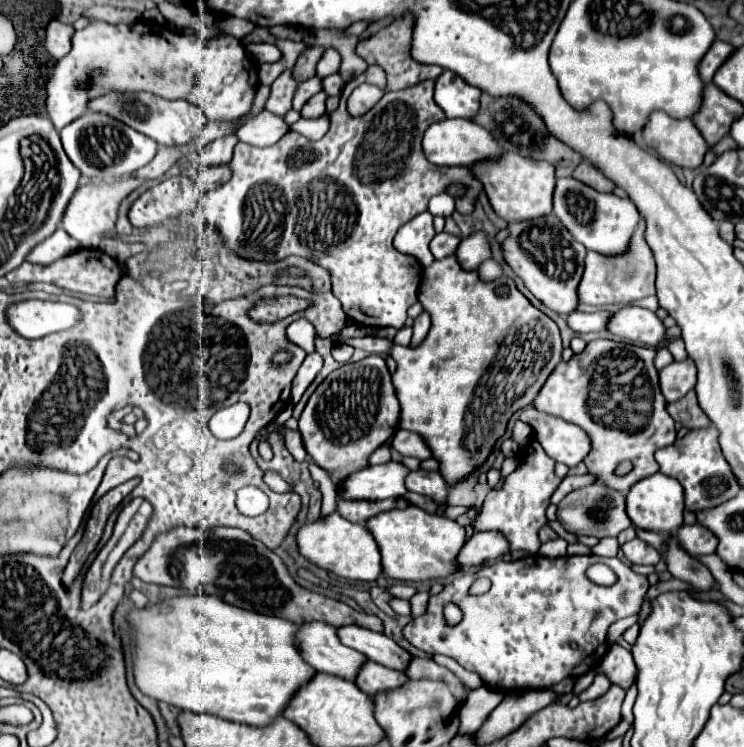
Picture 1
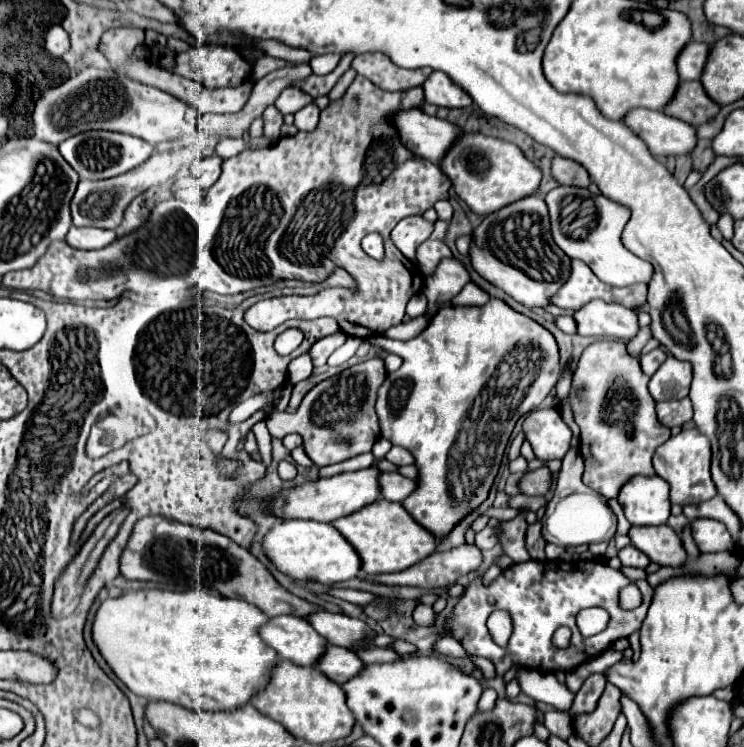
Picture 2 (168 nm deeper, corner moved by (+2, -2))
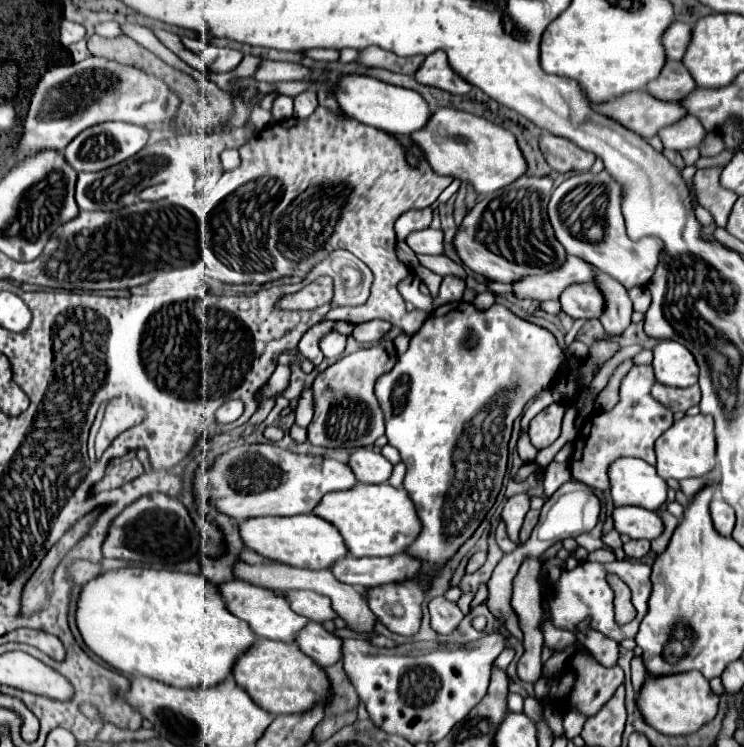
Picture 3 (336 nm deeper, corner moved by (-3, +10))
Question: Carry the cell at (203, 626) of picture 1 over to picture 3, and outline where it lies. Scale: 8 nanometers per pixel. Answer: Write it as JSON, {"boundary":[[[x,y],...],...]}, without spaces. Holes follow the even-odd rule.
{"boundary":[[[122,568],[90,580],[82,588],[76,622],[86,646],[112,668],[126,676],[146,676],[176,688],[210,688],[224,682],[240,654],[258,640],[250,626],[228,610],[218,584],[208,582],[202,574],[150,568]]]}

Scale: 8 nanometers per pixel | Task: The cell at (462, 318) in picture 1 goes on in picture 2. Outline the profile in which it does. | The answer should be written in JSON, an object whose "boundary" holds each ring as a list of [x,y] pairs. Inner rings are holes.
{"boundary":[[[491,298],[485,306],[449,306],[449,308],[441,308],[429,322],[429,326],[415,338],[407,340],[407,342],[399,342],[399,340],[389,340],[389,338],[383,338],[383,336],[377,336],[377,338],[369,338],[373,346],[381,346],[385,348],[387,352],[391,354],[397,354],[403,358],[403,364],[397,372],[391,372],[385,382],[381,384],[379,392],[377,392],[377,402],[375,402],[375,412],[379,416],[379,426],[381,426],[381,436],[385,440],[389,440],[393,446],[401,446],[405,450],[409,450],[415,458],[415,466],[417,466],[417,488],[415,492],[411,492],[405,500],[403,500],[403,506],[407,508],[407,512],[425,528],[429,530],[437,540],[445,538],[469,512],[473,512],[479,504],[483,504],[489,496],[489,490],[493,486],[493,480],[499,472],[499,466],[501,466],[501,460],[503,460],[503,452],[507,448],[507,442],[509,442],[509,436],[515,428],[515,422],[527,414],[527,412],[533,412],[547,396],[549,392],[553,390],[553,386],[557,384],[559,380],[559,374],[561,374],[561,364],[559,364],[559,348],[557,348],[557,342],[553,338],[553,334],[549,330],[545,330],[543,326],[539,326],[537,322],[533,322],[531,318],[523,316],[523,314],[517,314],[515,310],[511,310],[505,302],[501,300],[495,300]]]}

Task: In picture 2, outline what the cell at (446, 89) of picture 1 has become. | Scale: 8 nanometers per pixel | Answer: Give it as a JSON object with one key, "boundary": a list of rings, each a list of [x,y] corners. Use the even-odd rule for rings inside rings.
{"boundary":[[[431,72],[421,88],[425,92],[425,100],[435,106],[465,108],[471,104],[471,98],[457,84],[453,84],[443,72]]]}

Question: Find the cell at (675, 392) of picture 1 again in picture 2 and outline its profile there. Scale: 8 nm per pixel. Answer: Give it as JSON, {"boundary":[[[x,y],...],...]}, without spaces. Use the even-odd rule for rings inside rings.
{"boundary":[[[667,356],[667,360],[651,376],[649,392],[655,398],[655,402],[681,400],[689,394],[691,378],[693,378],[691,364],[675,360],[673,356]]]}

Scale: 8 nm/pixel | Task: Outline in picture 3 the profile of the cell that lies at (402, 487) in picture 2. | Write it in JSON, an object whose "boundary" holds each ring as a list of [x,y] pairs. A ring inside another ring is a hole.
{"boundary":[[[356,450],[350,456],[350,468],[362,484],[382,484],[392,476],[392,464],[378,452]]]}

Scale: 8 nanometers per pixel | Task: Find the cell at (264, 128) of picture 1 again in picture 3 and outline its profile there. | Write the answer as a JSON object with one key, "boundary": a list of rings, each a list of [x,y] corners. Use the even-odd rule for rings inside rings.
{"boundary":[[[228,148],[222,152],[222,166],[224,170],[232,170],[240,164],[240,158],[238,158],[238,150],[236,148]]]}

